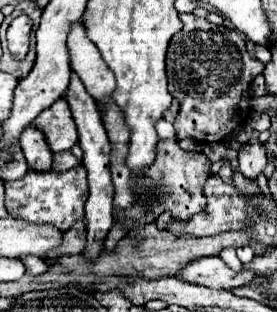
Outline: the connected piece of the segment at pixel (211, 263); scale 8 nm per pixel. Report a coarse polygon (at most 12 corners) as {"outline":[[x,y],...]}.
{"outline":[[218,256],[186,264],[176,278],[208,288],[236,288],[252,272],[234,272]]}

